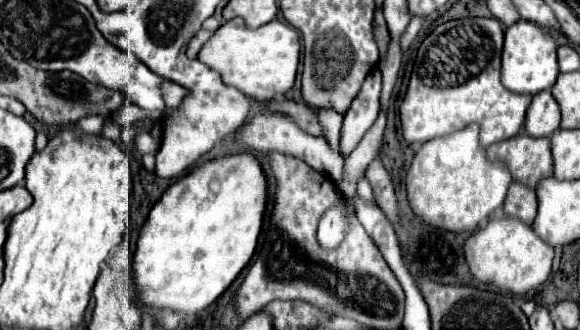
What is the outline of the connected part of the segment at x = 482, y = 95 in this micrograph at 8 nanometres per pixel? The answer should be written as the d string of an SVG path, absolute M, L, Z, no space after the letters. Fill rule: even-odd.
M461 18L437 26L419 46L407 94L399 106L401 130L407 144L479 124L481 148L521 132L531 96L509 92L501 84L503 28L495 18Z

